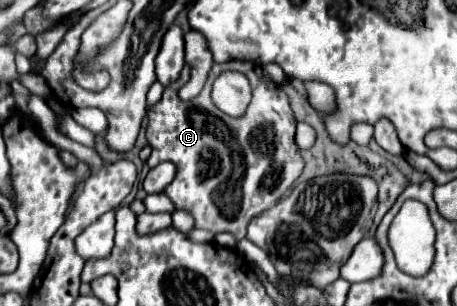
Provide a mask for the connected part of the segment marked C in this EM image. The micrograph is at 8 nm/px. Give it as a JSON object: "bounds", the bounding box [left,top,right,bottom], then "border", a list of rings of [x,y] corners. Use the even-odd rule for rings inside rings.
{"bounds":[146,62,304,240],"border":[[[252,62],[214,64],[202,92],[182,102],[178,90],[186,82],[188,66],[184,66],[176,82],[164,88],[162,98],[154,106],[148,106],[146,140],[152,146],[148,164],[172,162],[176,166],[176,176],[164,192],[178,210],[192,214],[196,228],[214,234],[230,232],[236,240],[242,240],[250,218],[272,208],[286,196],[304,168],[298,146],[294,144],[296,120],[288,96],[278,84],[266,82]],[[224,70],[242,72],[252,84],[252,102],[240,118],[226,116],[210,100],[212,82]]]}

